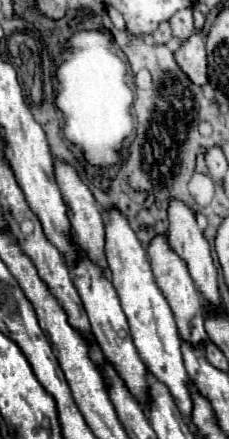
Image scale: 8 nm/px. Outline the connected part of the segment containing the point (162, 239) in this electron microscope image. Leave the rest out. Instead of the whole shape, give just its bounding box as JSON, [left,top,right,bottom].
[148,236,208,348]

